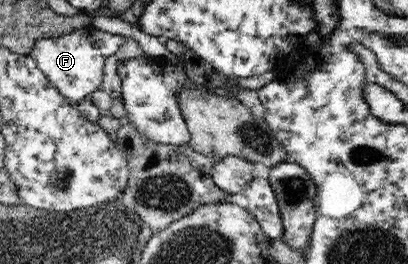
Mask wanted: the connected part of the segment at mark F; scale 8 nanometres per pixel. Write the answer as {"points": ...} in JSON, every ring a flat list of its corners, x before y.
{"points":[[91,24,57,38,51,36,38,40,30,55,52,85,76,107,83,98,101,89,105,60,121,48,123,38,124,36,97,29]]}

